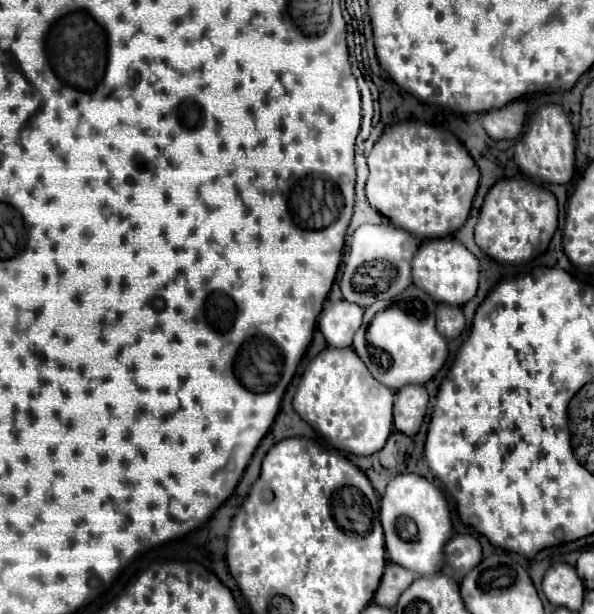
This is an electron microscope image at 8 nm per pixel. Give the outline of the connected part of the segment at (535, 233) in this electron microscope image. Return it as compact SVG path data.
M500 179L486 195L474 229L476 245L494 261L522 263L548 249L558 227L556 197L530 179Z

